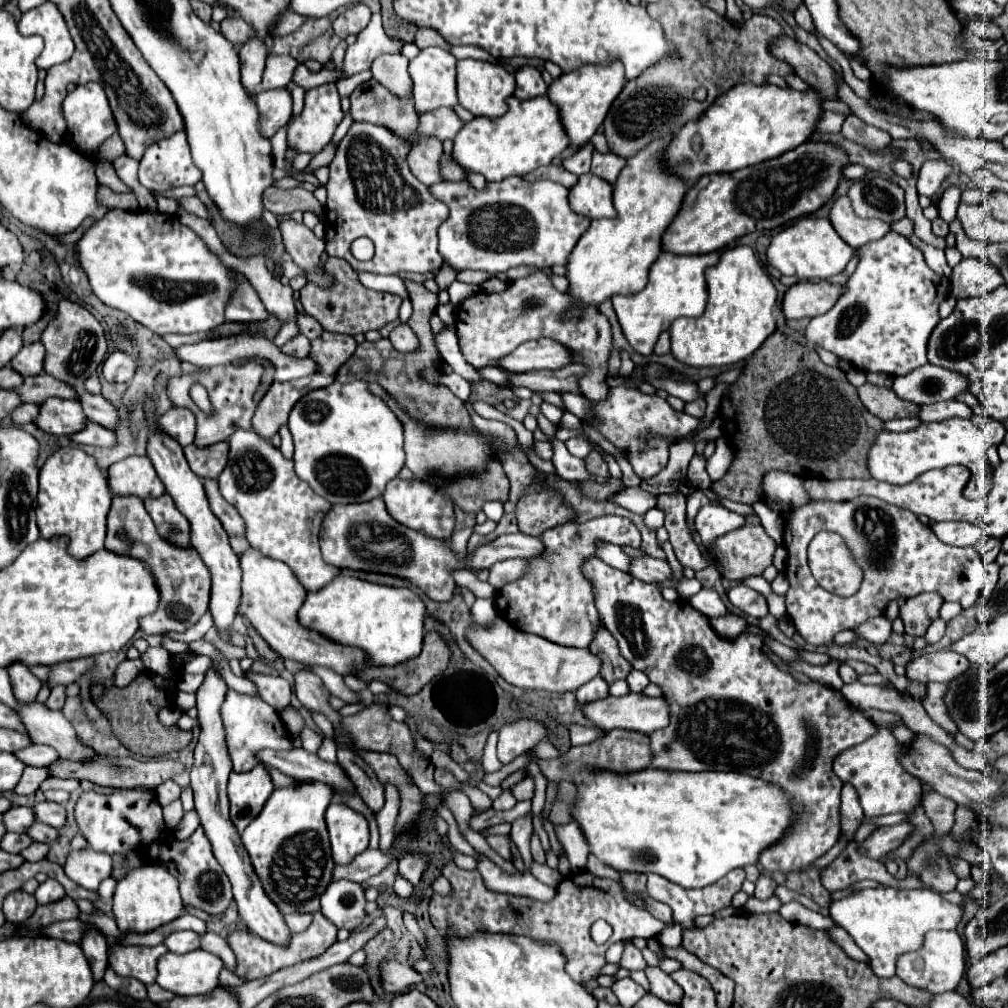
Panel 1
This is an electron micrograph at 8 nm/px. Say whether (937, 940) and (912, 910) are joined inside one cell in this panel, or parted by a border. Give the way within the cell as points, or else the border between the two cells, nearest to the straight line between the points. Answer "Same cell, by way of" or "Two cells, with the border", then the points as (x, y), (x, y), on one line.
Two cells, with the border (895, 976), (897, 960), (904, 953), (922, 949), (923, 942), (925, 942), (928, 933), (941, 930), (956, 930)

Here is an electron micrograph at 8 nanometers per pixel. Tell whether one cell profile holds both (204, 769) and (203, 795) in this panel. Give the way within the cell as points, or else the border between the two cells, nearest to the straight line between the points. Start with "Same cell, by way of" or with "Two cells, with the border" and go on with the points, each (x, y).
Same cell, by way of (205, 782)

